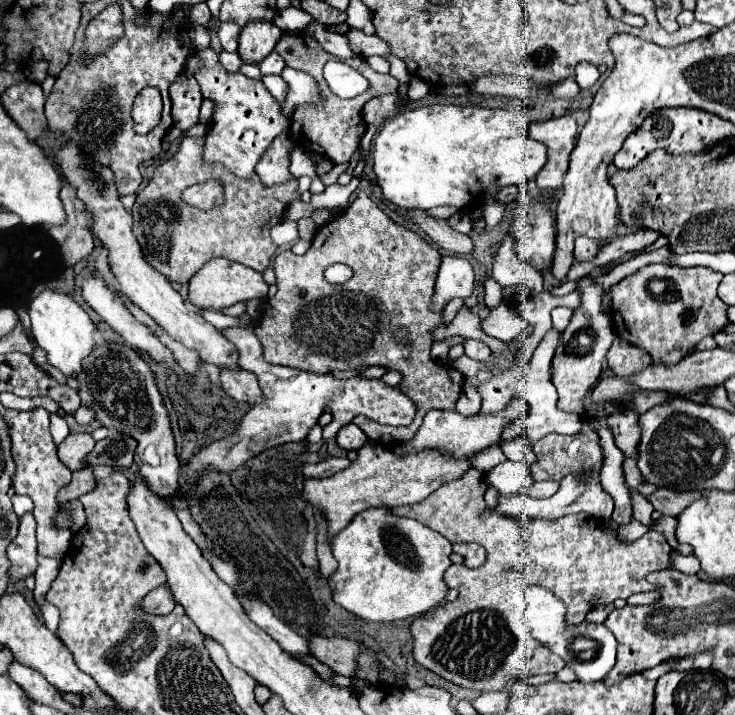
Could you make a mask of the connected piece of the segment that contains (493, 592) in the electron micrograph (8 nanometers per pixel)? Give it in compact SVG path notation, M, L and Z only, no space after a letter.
M470 469L464 477L444 483L438 491L434 491L428 499L416 505L402 505L392 509L394 515L402 515L414 521L424 523L426 527L442 533L450 542L480 543L486 549L486 563L478 569L468 569L466 565L450 565L444 579L448 587L460 587L460 595L452 603L444 603L420 617L412 623L414 635L414 659L434 671L436 675L476 691L500 691L508 681L514 679L530 679L542 673L556 673L564 667L564 661L558 655L552 655L546 647L542 647L533 639L525 621L519 617L528 617L526 589L536 583L550 591L554 591L568 607L568 621L580 623L586 619L586 613L594 605L614 603L616 599L628 599L634 593L644 591L644 577L658 569L670 569L672 547L666 543L660 531L646 531L640 539L632 543L620 543L618 535L608 535L600 519L592 515L568 515L556 521L548 519L508 519L500 515L496 509L488 509L484 501L484 475L478 469Z

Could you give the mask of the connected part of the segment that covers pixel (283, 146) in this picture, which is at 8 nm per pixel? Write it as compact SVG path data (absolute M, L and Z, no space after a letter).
M284 131L272 141L268 151L262 155L262 159L256 165L256 173L264 181L264 185L282 183L292 177L292 173L288 171L290 151L294 151L294 145L288 131Z

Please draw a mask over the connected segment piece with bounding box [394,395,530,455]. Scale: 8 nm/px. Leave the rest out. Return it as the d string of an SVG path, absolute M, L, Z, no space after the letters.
M514 395L510 399L510 403L498 411L498 413L476 413L476 415L470 415L470 417L464 417L462 413L458 411L440 411L440 409L432 409L426 413L424 417L424 423L422 427L418 429L416 437L404 445L396 445L394 447L394 453L398 455L404 455L404 453L412 453L412 451L422 451L422 449L428 449L428 447L434 447L434 449L442 449L442 451L448 451L450 455L468 455L472 451L480 451L482 447L488 447L492 443L496 443L504 431L506 425L522 419L526 413L528 413L530 405L528 401L522 397L522 395Z

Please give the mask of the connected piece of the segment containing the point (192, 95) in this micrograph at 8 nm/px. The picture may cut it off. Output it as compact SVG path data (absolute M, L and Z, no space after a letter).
M182 73L176 83L170 87L170 99L172 99L172 119L174 125L180 131L188 131L198 123L198 113L200 113L200 103L202 103L202 93L198 87L198 81Z

